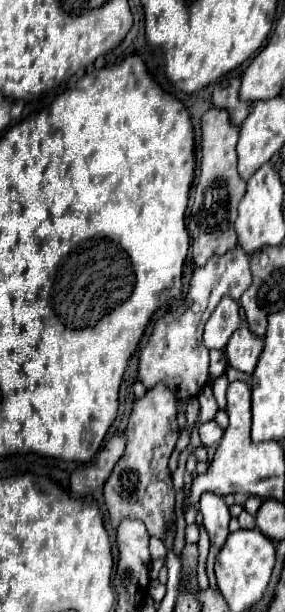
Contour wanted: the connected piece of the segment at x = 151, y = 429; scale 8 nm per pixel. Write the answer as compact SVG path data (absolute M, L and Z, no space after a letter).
M154 385L144 397L134 401L126 427L124 457L120 457L116 469L104 485L104 499L114 527L118 527L124 517L132 517L144 521L150 535L164 535L166 523L176 507L176 491L168 473L168 457L176 447L178 435L180 429L176 423L176 397L172 397L172 391L166 385Z

